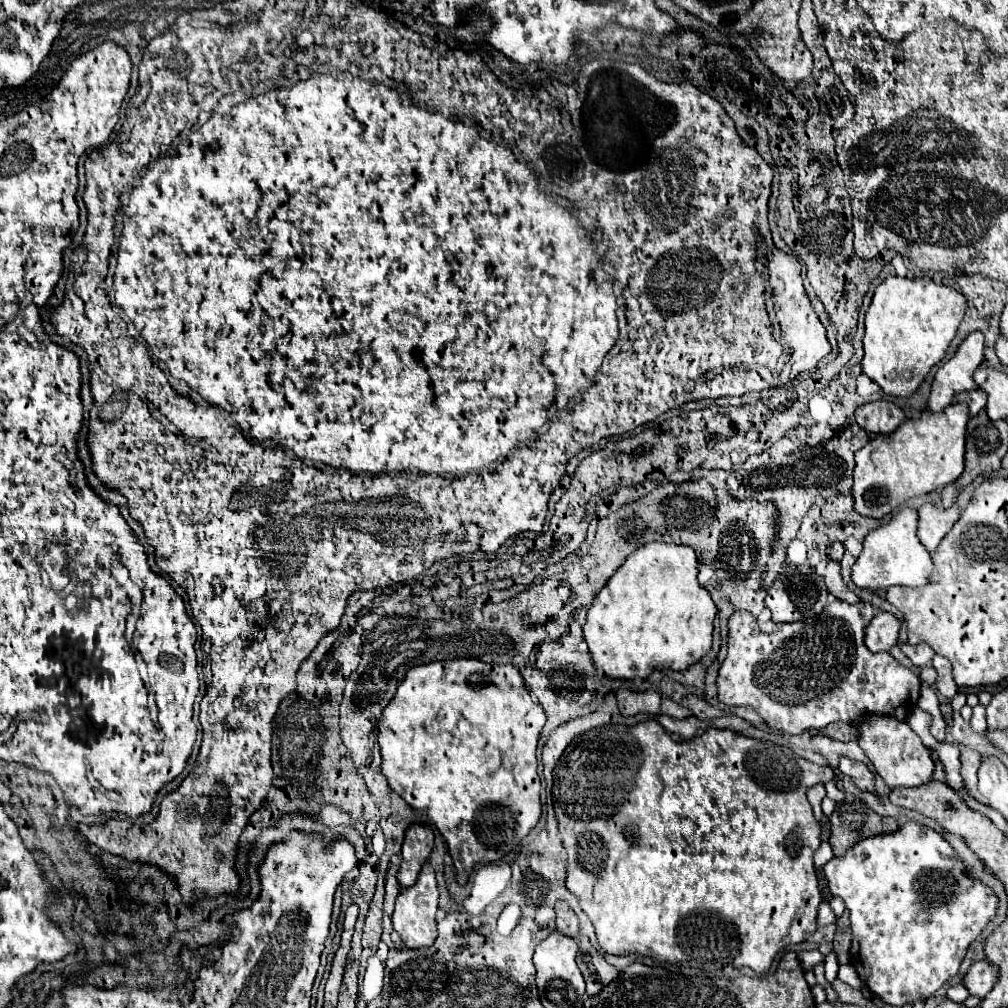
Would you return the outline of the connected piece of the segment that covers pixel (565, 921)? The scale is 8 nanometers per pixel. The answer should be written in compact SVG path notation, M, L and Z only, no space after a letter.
M558 900L554 910L556 910L556 928L566 936L576 938L576 934L578 934L578 918L572 912L572 908L564 900Z

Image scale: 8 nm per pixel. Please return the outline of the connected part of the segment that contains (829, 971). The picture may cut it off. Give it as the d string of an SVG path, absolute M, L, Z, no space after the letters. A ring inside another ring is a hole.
M834 952L828 954L824 966L826 966L826 980L828 980L828 982L834 982L836 974L838 974L838 956L836 956Z

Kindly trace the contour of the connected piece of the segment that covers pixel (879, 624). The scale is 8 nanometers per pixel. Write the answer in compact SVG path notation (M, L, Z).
M880 612L866 626L866 646L872 652L890 650L898 642L900 620L890 612Z

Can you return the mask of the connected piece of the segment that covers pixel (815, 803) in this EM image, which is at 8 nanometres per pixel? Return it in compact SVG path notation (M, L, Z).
M816 784L816 786L812 786L810 790L808 790L808 800L810 800L810 804L812 804L812 808L814 808L814 816L820 820L822 818L822 808L820 808L820 802L822 802L822 798L826 796L826 790L824 790L824 784Z

